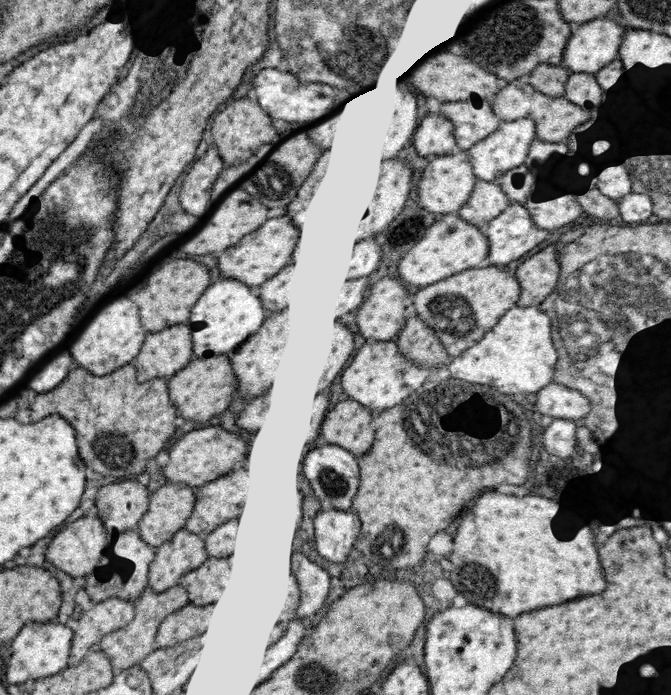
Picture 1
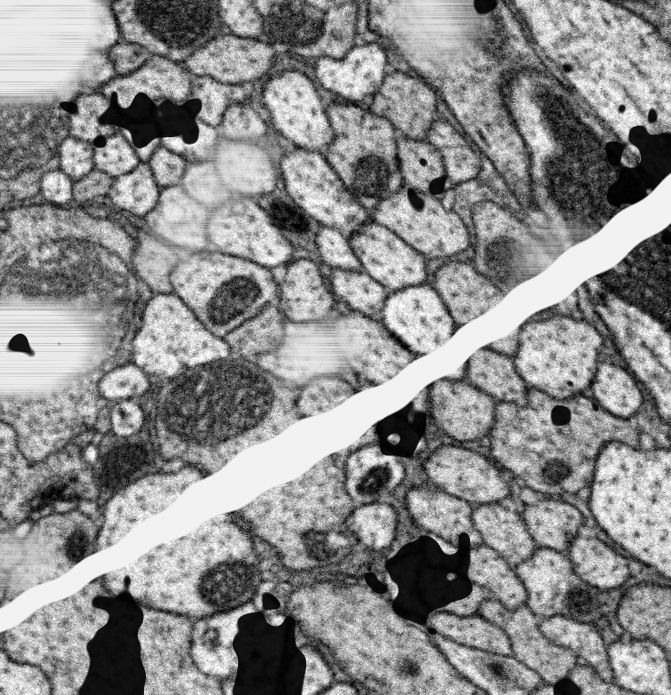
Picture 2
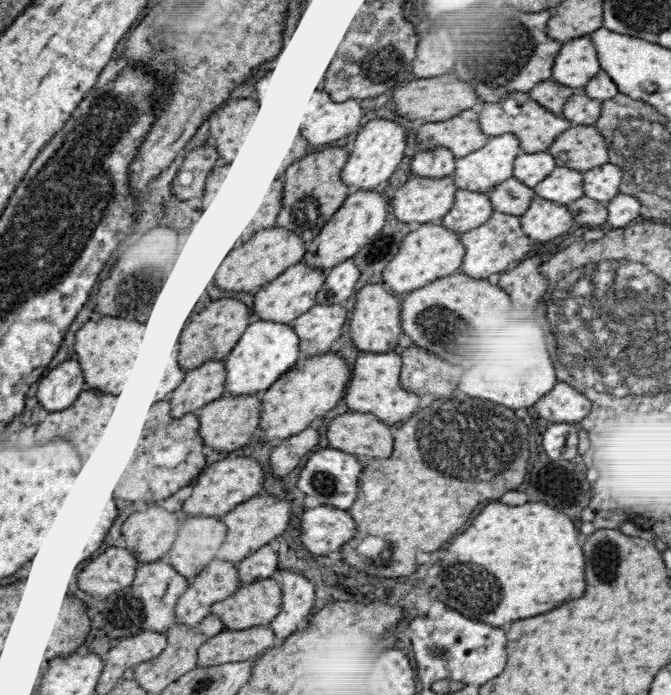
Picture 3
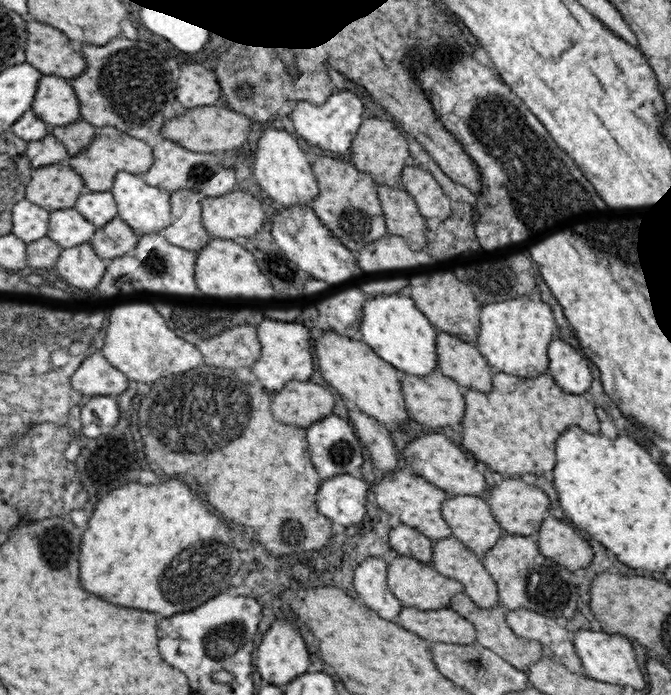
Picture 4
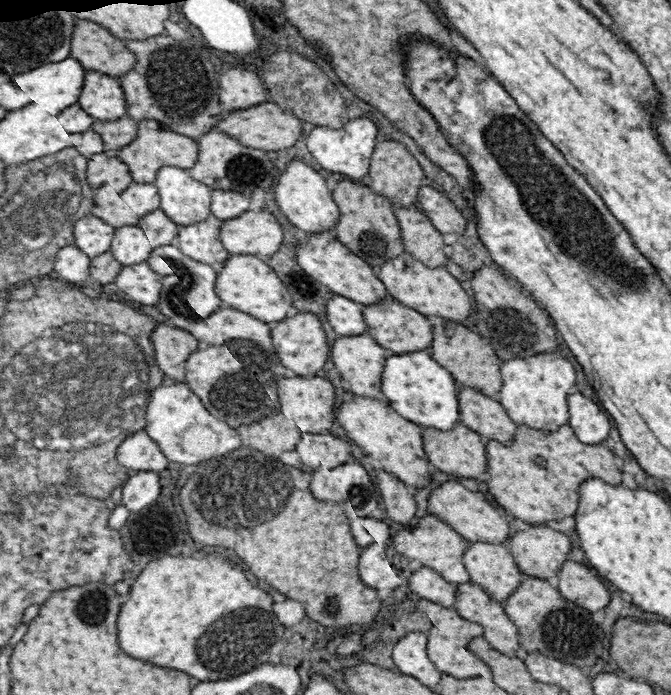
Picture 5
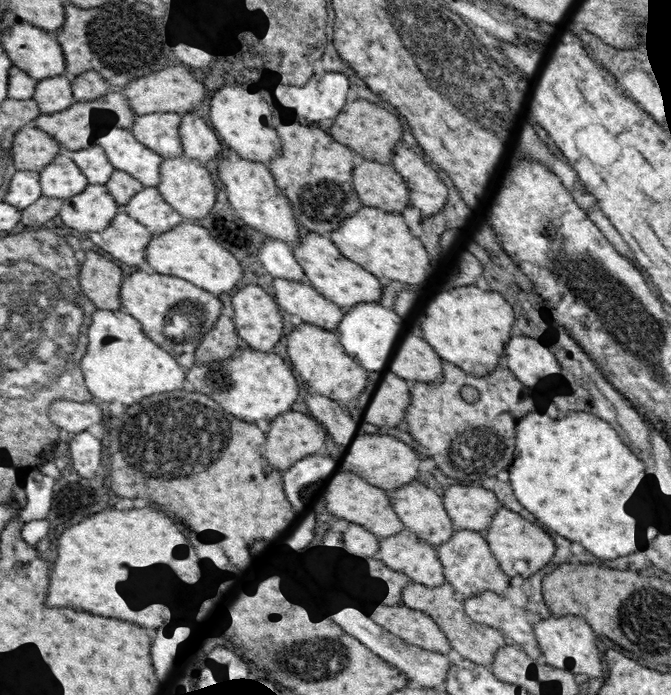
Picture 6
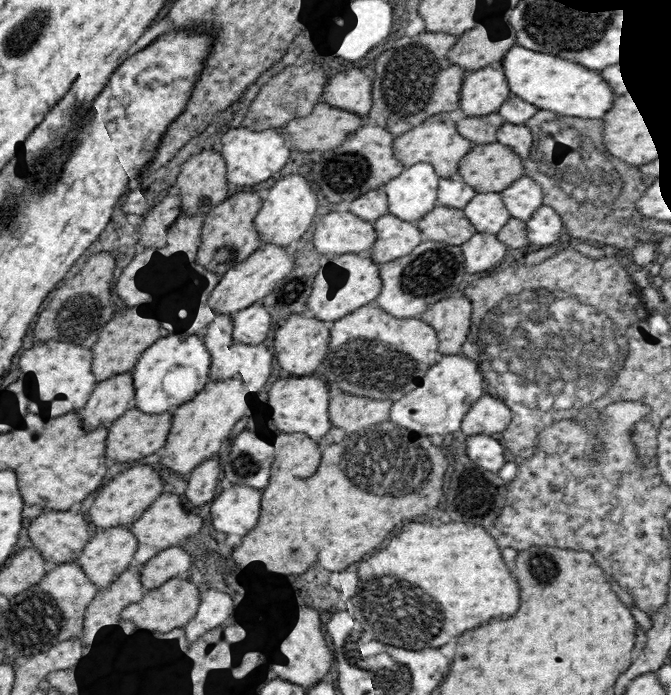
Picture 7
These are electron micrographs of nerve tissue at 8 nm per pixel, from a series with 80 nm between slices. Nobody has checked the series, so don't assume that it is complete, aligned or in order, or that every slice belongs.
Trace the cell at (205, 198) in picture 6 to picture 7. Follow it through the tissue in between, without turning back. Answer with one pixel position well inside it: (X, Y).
(340, 233)

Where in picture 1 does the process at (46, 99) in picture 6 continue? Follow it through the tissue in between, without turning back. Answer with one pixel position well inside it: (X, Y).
(582, 90)

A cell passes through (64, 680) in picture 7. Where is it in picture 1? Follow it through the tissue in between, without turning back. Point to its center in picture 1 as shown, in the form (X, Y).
(125, 648)

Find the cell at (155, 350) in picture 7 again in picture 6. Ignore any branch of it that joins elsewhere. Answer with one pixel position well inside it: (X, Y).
(373, 336)

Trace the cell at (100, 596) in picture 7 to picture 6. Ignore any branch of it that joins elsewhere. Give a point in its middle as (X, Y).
(405, 553)

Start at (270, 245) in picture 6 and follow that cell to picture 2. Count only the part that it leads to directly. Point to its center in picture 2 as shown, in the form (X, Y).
(333, 248)

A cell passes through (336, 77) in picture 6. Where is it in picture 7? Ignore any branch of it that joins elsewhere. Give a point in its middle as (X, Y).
(252, 158)

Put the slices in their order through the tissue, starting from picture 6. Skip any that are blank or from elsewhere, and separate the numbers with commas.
6, 1, 2, 3, 4, 5, 7

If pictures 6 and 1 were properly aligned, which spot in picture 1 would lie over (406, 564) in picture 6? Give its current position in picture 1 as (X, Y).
(186, 561)

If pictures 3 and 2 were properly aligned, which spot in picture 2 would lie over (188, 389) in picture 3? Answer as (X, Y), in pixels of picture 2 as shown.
(512, 381)

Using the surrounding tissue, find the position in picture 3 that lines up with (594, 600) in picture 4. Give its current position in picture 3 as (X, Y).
(76, 629)

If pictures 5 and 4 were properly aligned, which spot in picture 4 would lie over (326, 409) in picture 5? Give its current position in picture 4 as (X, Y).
(308, 356)

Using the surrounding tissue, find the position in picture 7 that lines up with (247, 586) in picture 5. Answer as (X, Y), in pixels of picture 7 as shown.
(390, 556)

